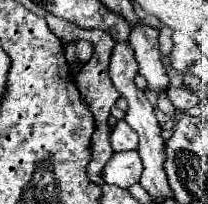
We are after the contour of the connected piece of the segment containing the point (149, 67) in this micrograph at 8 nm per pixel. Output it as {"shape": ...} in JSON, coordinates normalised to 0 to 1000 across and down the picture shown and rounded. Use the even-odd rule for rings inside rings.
{"shape":[[[692,108],[673,118],[625,118],[625,176],[615,206],[635,216],[654,255],[654,294],[673,314],[673,363],[712,392],[712,431],[760,441],[760,520],[788,549],[856,549],[827,529],[827,510],[798,490],[798,441],[808,441],[808,363],[769,284],[760,245],[760,137],[731,137]]]}

